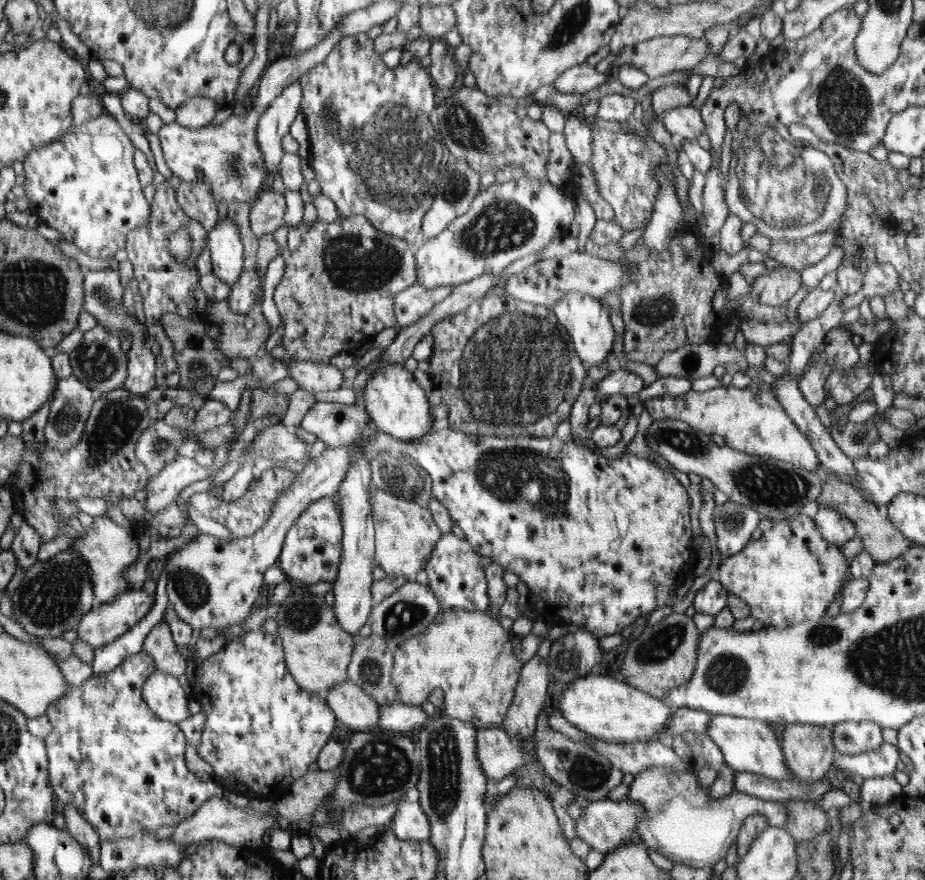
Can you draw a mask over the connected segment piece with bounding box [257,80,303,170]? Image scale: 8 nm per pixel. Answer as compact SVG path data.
M292 81L280 96L269 105L257 124L257 141L264 152L268 170L278 169L283 150L282 139L289 133L290 124L301 110L303 90L298 81Z

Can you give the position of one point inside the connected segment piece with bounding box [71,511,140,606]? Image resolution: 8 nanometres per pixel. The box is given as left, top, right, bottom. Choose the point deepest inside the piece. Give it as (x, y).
(108, 549)

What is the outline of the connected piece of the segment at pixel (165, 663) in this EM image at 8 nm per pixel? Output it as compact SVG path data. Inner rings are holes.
M166 618L146 635L142 650L153 658L156 670L176 675L179 680L180 676L186 676L187 661L178 651Z

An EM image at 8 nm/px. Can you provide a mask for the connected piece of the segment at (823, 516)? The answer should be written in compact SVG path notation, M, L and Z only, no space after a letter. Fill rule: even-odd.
M819 508L813 518L819 533L830 544L841 546L856 536L854 523L836 509Z

